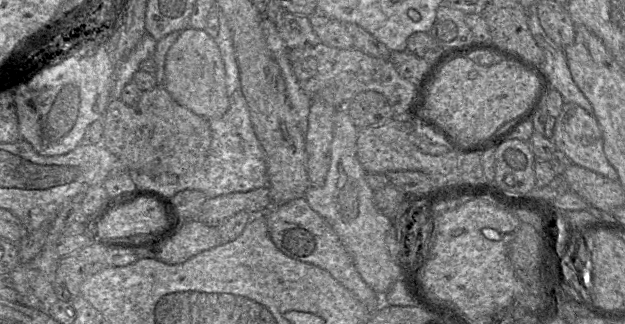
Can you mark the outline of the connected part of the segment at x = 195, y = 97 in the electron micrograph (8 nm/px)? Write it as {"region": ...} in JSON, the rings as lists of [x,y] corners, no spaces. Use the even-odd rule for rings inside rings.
{"region":[[[188,26],[181,31],[166,55],[164,87],[179,104],[206,119],[226,113],[229,97],[224,62],[215,39],[205,30]]]}

